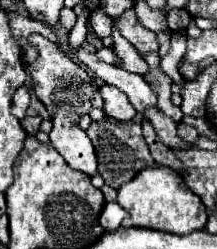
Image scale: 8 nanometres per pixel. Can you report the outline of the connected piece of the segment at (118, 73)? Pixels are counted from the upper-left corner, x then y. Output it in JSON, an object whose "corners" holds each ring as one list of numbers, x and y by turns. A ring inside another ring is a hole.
{"corners":[[54,24,52,26,58,36,60,36,60,48,70,54,70,56,76,56,80,62,84,62,92,72,96,72,106,84,110,86,116,86,118,90,122,90,128,100,132,102,134,110,138,114,144,114,146,108,156,108,156,94,150,90,150,86,144,82,142,76,138,74,130,74,122,68,116,68,112,64,106,64,106,62,100,62,96,58,94,52,88,52,84,48,78,48,78,50,72,50,72,46,68,44,68,30,62,28,60,24]]}

